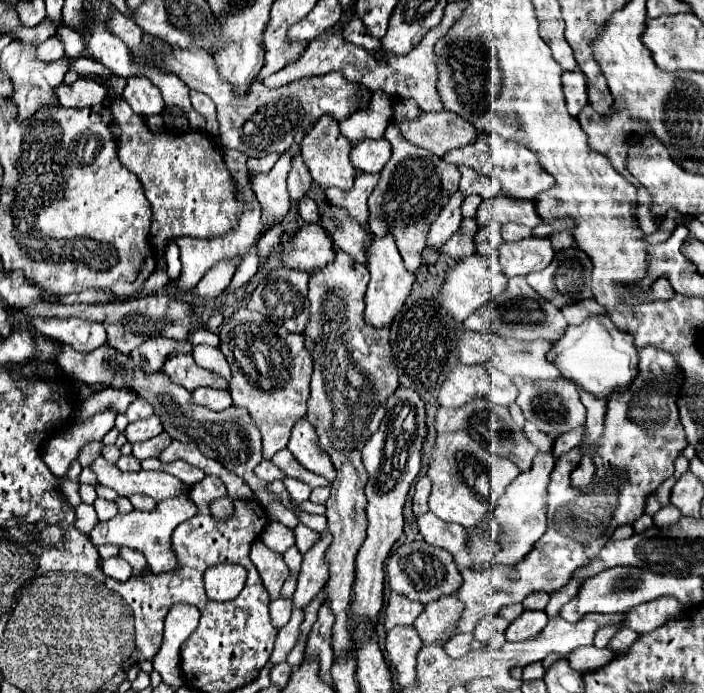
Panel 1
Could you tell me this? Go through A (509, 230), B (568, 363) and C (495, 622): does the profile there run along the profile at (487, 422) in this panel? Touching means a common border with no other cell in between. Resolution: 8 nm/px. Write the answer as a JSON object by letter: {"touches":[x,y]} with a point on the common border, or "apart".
{"A":"apart","B":"apart","C":"apart"}

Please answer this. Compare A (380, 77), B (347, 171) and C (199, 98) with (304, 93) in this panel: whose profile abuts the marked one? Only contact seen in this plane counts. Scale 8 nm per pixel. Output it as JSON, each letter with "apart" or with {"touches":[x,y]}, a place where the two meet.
{"A":{"touches":[320,75]},"B":{"touches":[322,117]},"C":{"touches":[213,102]}}

